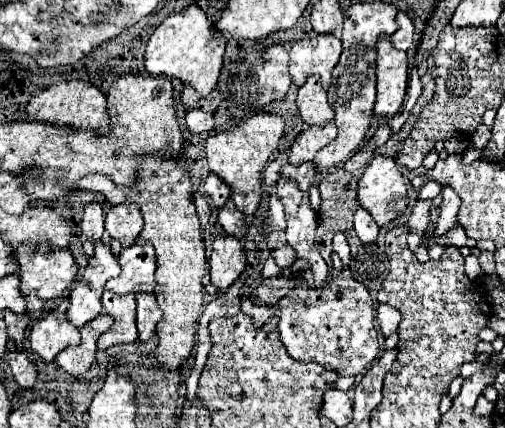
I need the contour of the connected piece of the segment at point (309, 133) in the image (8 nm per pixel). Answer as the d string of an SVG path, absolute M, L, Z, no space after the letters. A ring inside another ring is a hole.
M329 122L325 126L311 126L309 130L301 132L295 138L295 142L291 144L289 164L299 166L303 162L313 160L315 154L335 138L337 138L337 126L333 122Z

